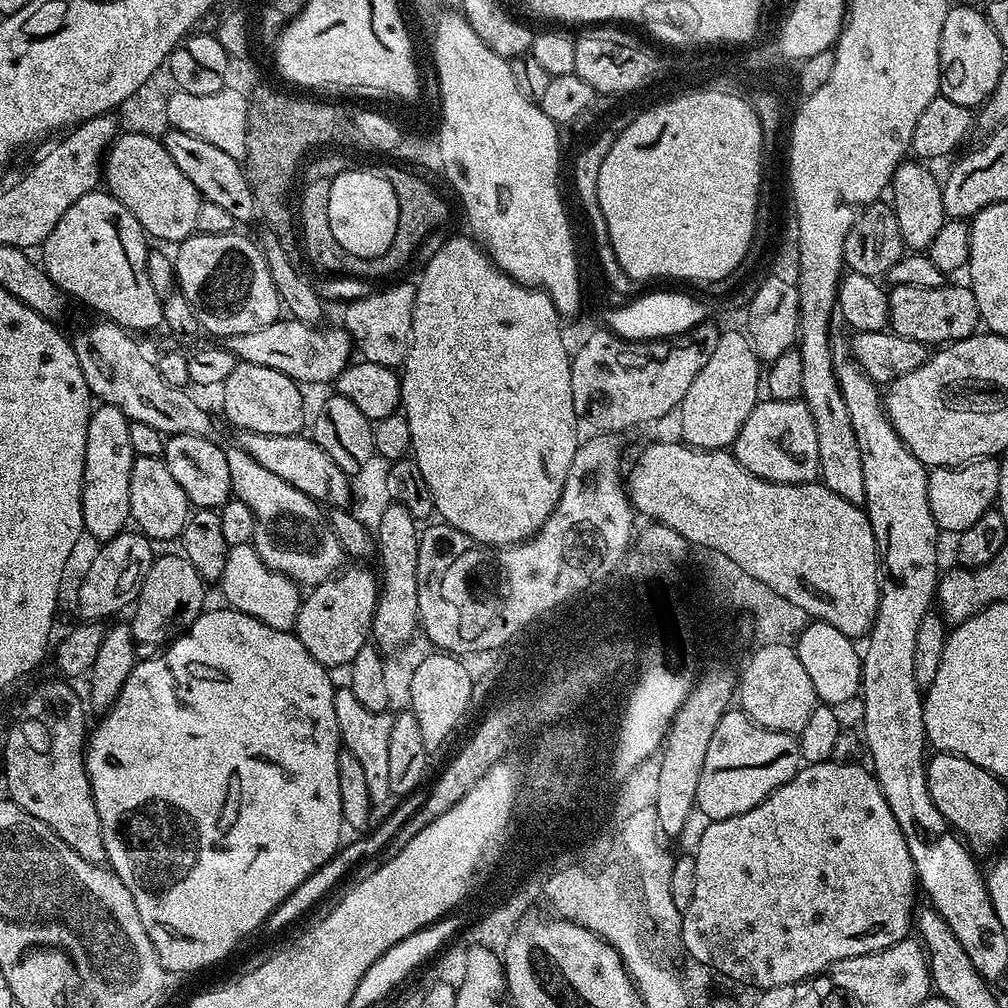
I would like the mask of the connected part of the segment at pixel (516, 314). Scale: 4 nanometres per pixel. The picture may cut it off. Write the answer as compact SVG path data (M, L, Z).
M465 236L450 237L429 258L420 280L415 281L416 301L412 340L408 343L408 353L399 373L402 414L410 422L414 459L418 470L422 470L422 478L426 478L426 486L430 486L430 494L434 498L439 519L451 528L457 528L462 534L474 538L480 544L493 546L521 544L523 540L536 535L537 530L546 522L546 518L550 518L554 506L558 506L562 486L566 486L566 474L570 474L570 462L574 462L574 454L578 447L578 439L576 440L578 417L570 390L572 357L570 348L564 345L564 336L560 333L562 317L556 311L554 302L547 292L536 286L520 284L513 276L506 275L475 239Z

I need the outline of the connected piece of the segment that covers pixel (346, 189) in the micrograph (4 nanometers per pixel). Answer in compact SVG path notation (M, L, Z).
M375 170L338 174L328 186L328 217L330 234L338 238L338 246L358 254L360 258L374 258L386 252L398 228L398 198L390 182Z

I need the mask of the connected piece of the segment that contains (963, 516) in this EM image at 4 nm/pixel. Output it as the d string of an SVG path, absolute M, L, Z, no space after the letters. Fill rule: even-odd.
M996 458L972 460L961 464L959 468L934 468L928 474L928 501L930 514L941 532L966 530L982 518L997 503L998 486L1000 485L1000 462Z

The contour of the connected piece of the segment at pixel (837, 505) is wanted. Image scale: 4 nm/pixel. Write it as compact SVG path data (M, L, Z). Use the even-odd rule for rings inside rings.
M675 442L676 444L648 444L636 456L632 469L626 472L626 491L632 501L632 507L637 513L649 516L648 520L659 522L672 530L677 531L686 541L693 545L710 547L726 554L733 562L746 570L746 573L753 575L759 582L764 582L775 594L794 602L800 606L808 618L813 621L829 623L842 634L851 638L864 638L872 631L872 624L876 621L876 611L880 601L880 557L876 551L876 539L874 530L870 526L870 518L867 511L861 505L846 502L846 498L838 498L834 490L830 490L822 482L809 482L806 484L775 484L773 480L763 480L750 470L746 470L731 451L715 448L692 448L689 444Z

